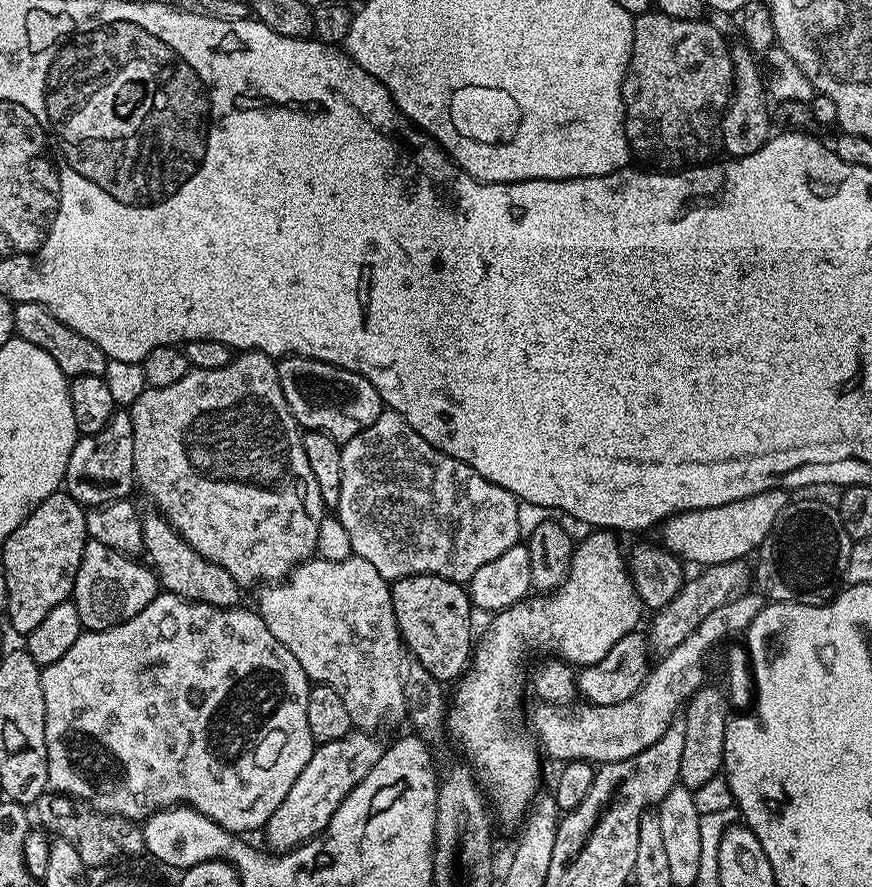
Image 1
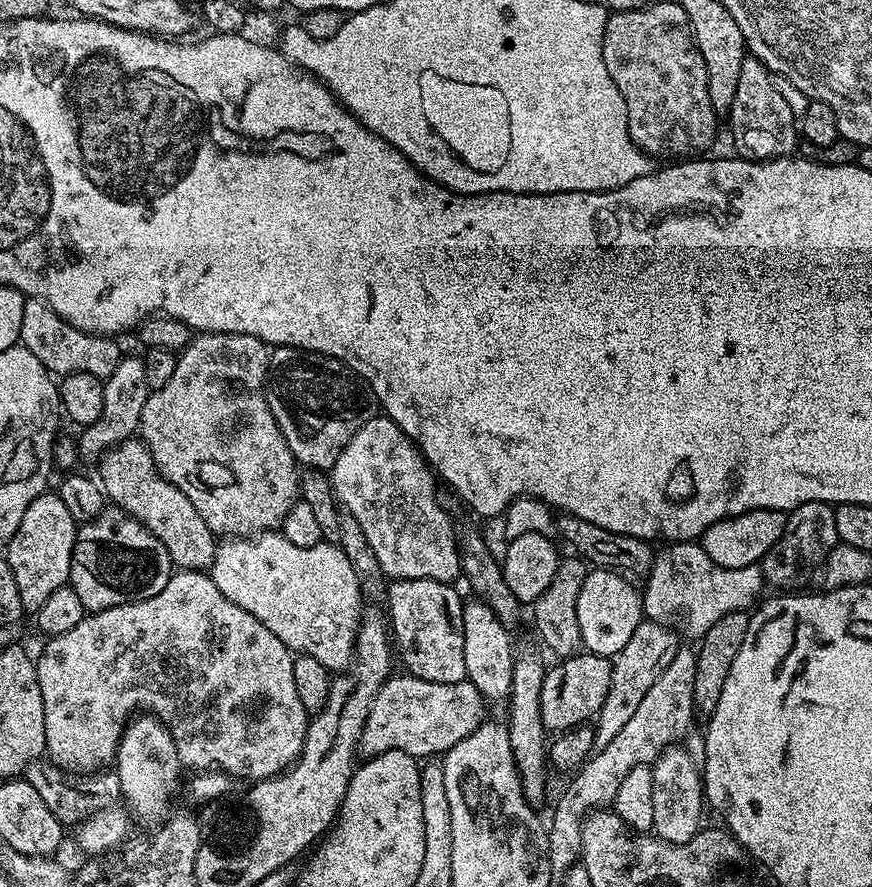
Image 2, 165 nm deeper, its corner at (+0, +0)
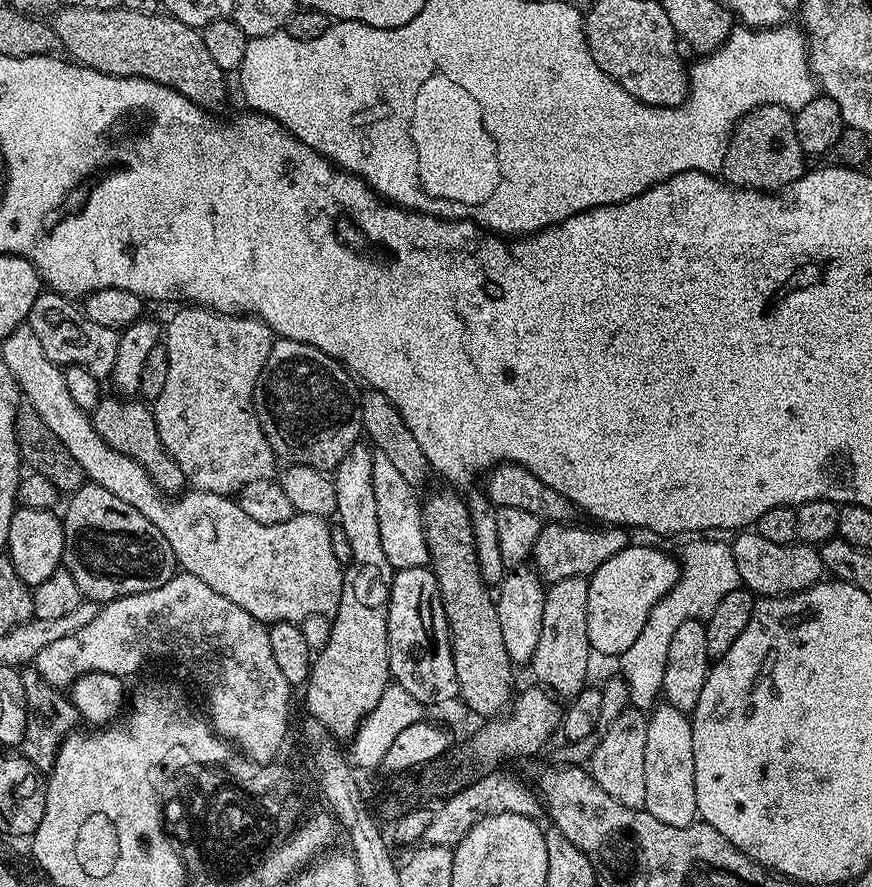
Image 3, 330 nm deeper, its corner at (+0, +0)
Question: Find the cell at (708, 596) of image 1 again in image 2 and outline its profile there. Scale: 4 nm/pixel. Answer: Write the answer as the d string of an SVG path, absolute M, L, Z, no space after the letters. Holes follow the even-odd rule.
M647 618L641 619L638 630L630 634L630 642L618 655L611 657L612 674L610 676L610 690L606 693L606 702L602 702L602 710L594 720L597 749L604 748L614 742L614 734L630 722L630 718L638 711L642 698L646 698L650 686L658 682L662 670L670 666L676 651L682 647L682 640L675 636L673 629L667 624L662 624Z

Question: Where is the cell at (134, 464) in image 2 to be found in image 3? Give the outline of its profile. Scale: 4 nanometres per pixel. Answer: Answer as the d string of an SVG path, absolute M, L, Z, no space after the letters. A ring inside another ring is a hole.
M105 395L100 399L98 406L90 414L94 430L98 430L98 438L102 438L106 446L134 458L134 462L138 462L138 466L142 466L142 470L150 474L150 478L159 486L161 493L179 494L185 491L186 481L182 474L182 466L178 466L178 462L174 462L166 446L162 446L162 438L158 438L158 426L154 422L151 407L140 398L111 395Z

